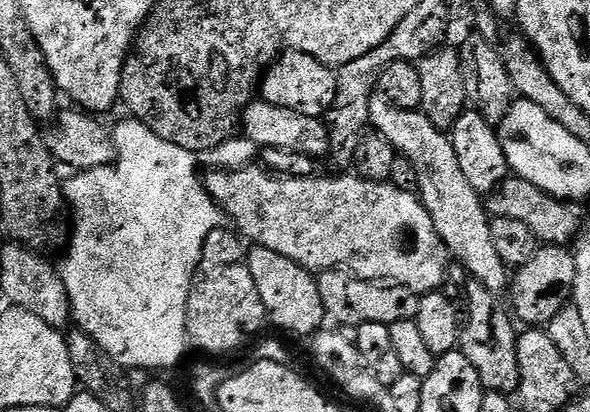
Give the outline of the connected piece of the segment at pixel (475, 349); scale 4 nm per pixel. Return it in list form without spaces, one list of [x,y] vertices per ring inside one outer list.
[[[469,280],[467,284],[468,313],[466,309],[466,320],[460,331],[459,352],[464,353],[466,359],[470,359],[470,363],[474,363],[474,371],[478,371],[485,390],[505,395],[515,394],[520,388],[520,372],[516,354],[517,326],[509,310],[505,306],[504,310],[496,302],[499,301],[497,294],[490,292],[480,281]]]

